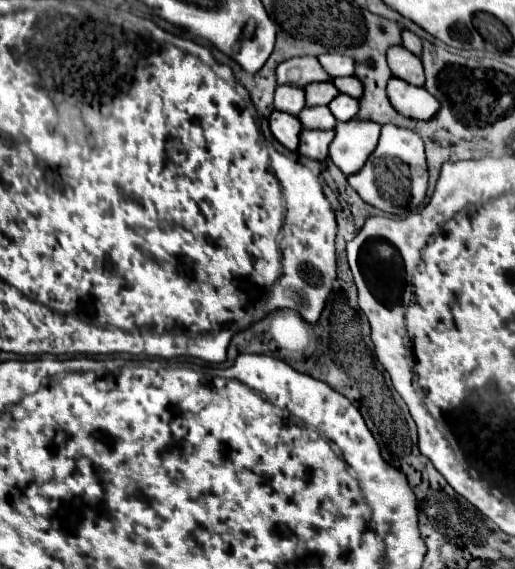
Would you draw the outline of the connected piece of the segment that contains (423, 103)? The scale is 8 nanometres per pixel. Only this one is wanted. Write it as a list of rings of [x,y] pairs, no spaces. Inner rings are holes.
[[[390,78],[386,86],[388,100],[398,114],[412,120],[428,120],[440,110],[440,102],[426,90],[418,86],[410,86],[400,78]]]

